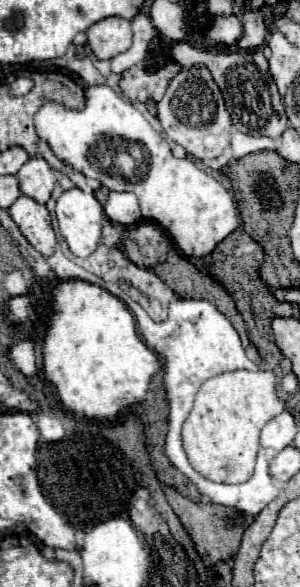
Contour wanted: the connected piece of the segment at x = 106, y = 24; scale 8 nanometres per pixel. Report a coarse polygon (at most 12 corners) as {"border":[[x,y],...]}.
{"border":[[108,16],[88,30],[92,52],[114,58],[132,44],[130,20]]}

